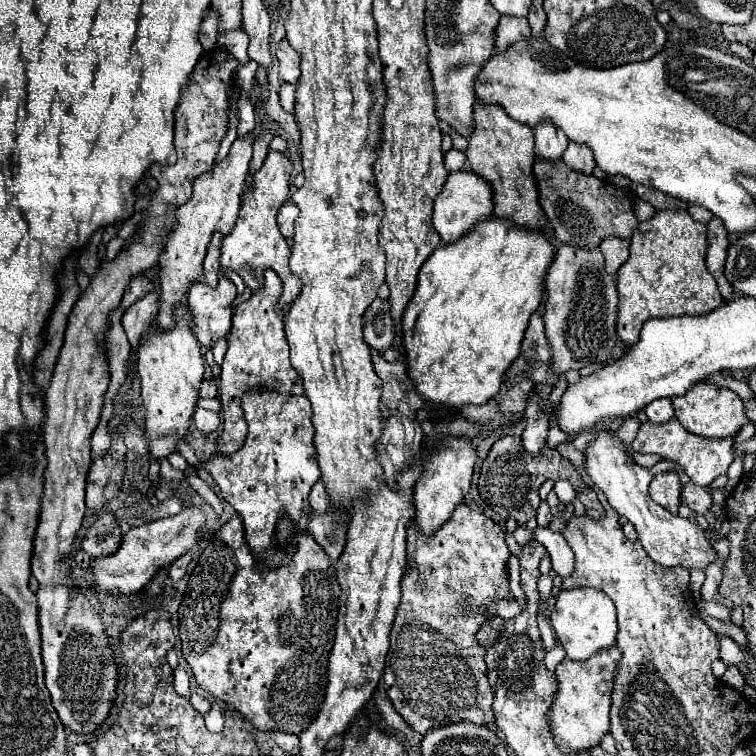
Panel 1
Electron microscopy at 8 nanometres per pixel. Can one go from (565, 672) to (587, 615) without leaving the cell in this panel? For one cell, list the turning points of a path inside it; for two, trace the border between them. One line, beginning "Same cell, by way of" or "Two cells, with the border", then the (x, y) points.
Two cells, with the border (565, 658), (581, 661), (584, 659), (589, 659), (598, 651), (606, 650), (610, 647), (615, 646)

